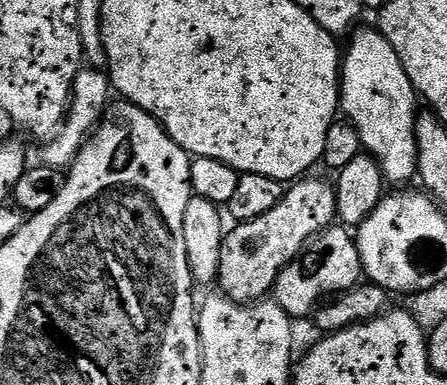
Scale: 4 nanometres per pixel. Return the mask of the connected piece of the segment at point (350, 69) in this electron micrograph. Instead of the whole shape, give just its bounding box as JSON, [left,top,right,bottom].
[339,27,418,186]

